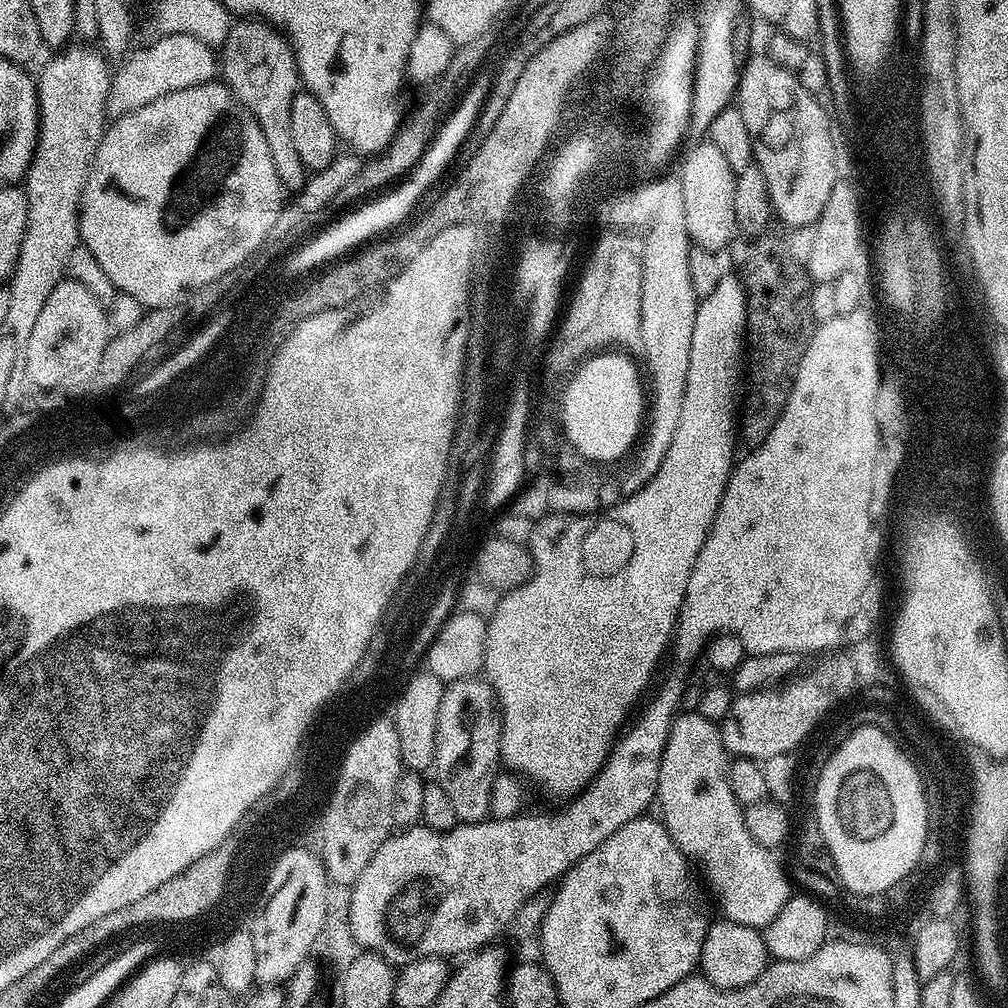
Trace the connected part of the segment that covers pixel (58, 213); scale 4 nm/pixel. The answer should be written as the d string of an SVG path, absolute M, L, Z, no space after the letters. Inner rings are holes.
M88 42L65 47L57 51L56 56L40 72L40 80L35 81L36 103L40 110L40 130L36 134L36 152L22 181L22 187L28 199L26 214L26 234L22 238L22 252L16 259L16 268L10 277L10 314L6 331L16 338L16 344L24 340L30 342L30 334L34 331L34 322L38 322L38 314L42 314L42 306L46 306L46 298L65 279L70 254L80 244L80 199L88 181L88 172L96 157L98 146L104 137L107 112L107 98L110 94L113 69L108 69L109 57L99 47Z

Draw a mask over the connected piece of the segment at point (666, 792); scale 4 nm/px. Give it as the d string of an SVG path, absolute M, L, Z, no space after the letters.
M692 710L685 716L677 715L672 722L672 729L662 754L660 777L656 783L659 815L664 829L678 846L678 850L694 865L695 871L701 872L707 886L714 894L722 912L721 915L739 925L763 929L778 916L778 911L792 895L788 878L776 861L777 853L771 848L754 842L750 830L746 830L744 808L734 798L728 785L726 767L726 749L720 737L719 727Z

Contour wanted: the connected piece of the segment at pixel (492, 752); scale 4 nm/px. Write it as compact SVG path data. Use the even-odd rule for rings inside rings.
M483 679L453 680L444 689L436 731L435 779L446 790L458 818L465 824L489 819L492 811L493 781L502 760L502 720L494 692Z

